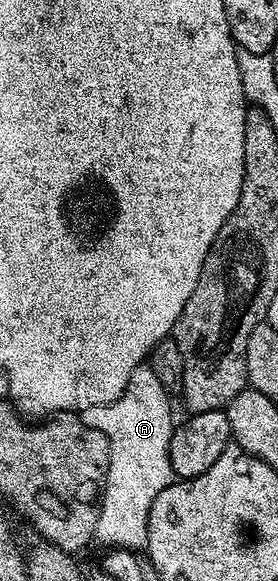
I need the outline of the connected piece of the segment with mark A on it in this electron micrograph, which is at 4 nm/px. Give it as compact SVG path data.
M141 364L134 368L122 396L105 406L91 406L83 411L84 423L90 428L98 428L108 441L110 448L110 464L108 475L104 478L104 493L100 495L100 515L96 530L100 533L101 547L117 550L143 551L148 544L148 517L150 508L158 496L167 486L172 485L174 475L170 464L170 440L174 429L172 422L172 399L158 376L154 374L148 364Z

